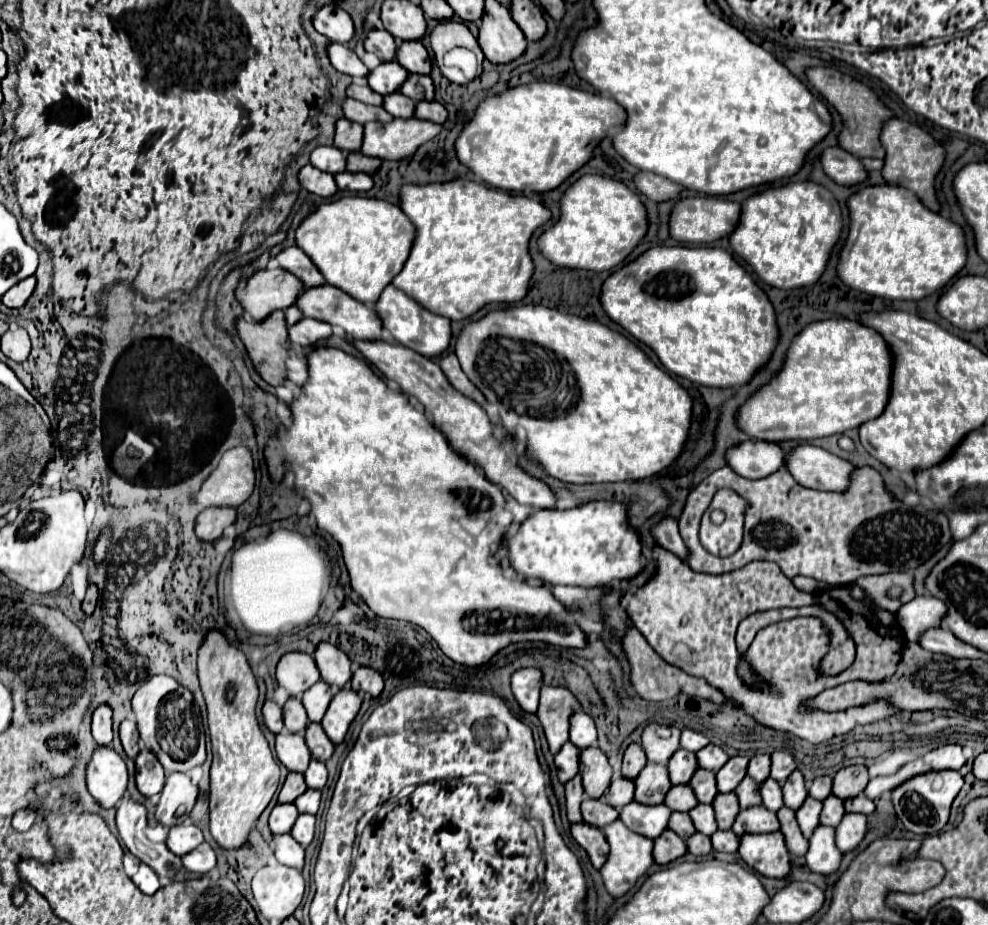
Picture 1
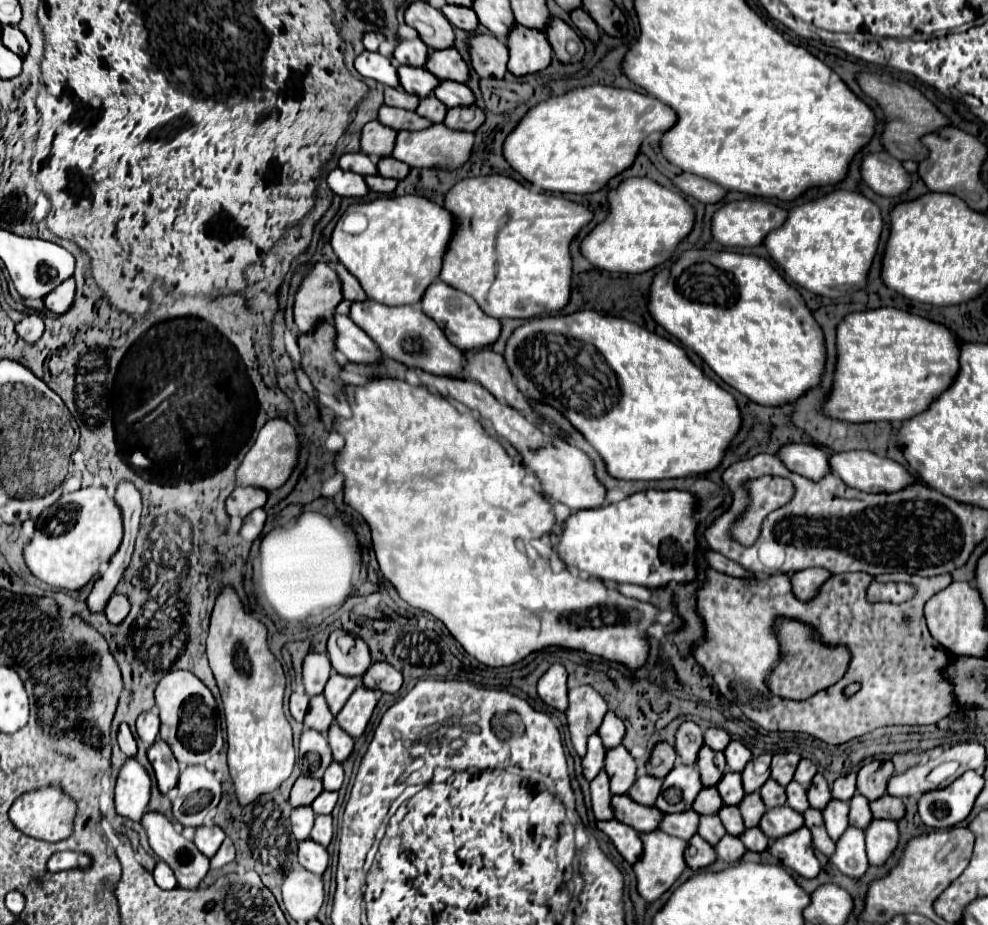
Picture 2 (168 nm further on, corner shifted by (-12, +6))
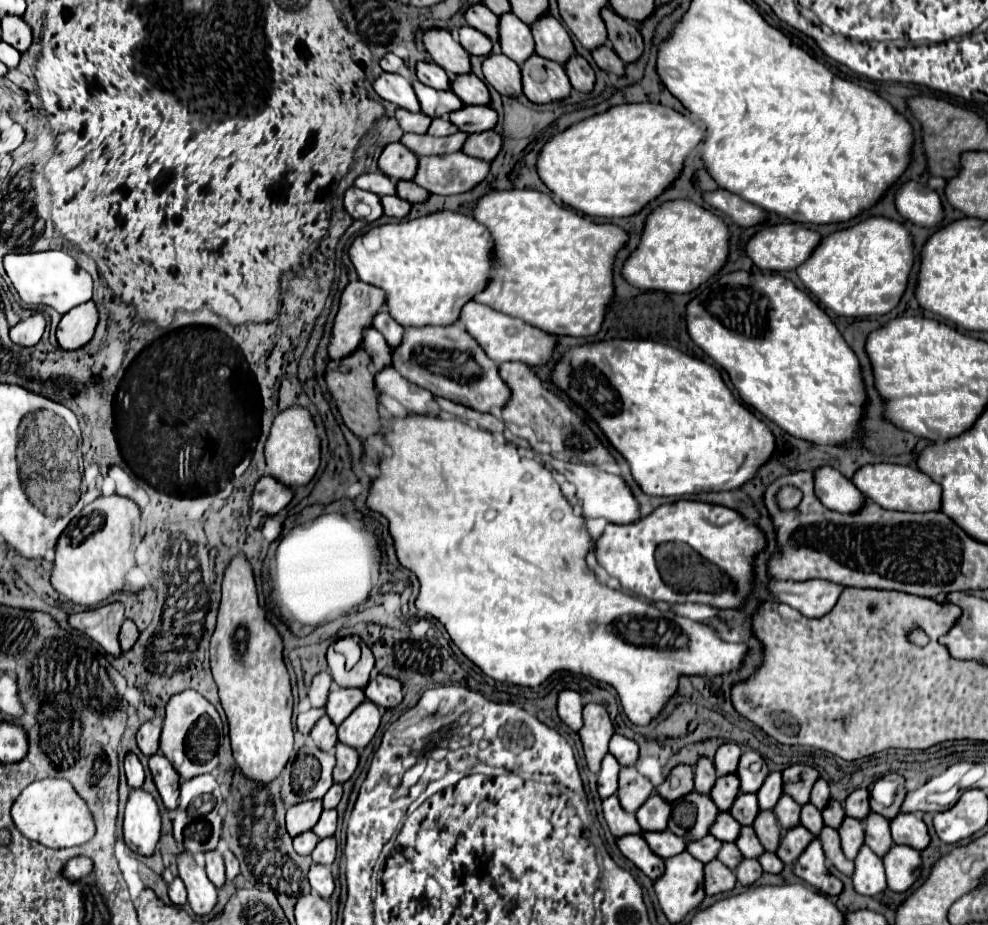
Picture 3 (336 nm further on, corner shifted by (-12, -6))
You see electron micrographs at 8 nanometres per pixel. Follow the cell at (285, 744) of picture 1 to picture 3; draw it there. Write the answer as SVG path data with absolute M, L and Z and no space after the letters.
M315 746L303 748L291 770L291 788L299 800L317 800L323 798L325 792L333 786L333 772L335 756L321 752Z

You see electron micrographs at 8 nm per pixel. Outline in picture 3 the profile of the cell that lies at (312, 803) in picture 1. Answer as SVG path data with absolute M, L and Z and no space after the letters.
M323 810L319 822L315 824L313 832L319 836L319 838L329 838L335 834L335 828L337 828L337 810Z

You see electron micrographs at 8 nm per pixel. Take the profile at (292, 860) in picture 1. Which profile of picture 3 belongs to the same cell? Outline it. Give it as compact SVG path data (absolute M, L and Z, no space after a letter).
M313 864L309 870L309 882L311 882L311 888L317 890L325 900L331 898L333 890L335 890L335 880L333 880L331 870L327 866Z

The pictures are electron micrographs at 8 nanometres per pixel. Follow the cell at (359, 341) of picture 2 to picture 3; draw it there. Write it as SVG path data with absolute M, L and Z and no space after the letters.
M387 368L383 372L375 374L375 382L381 394L393 396L395 400L399 400L409 412L413 414L421 414L421 416L437 416L437 412L433 410L435 404L435 396L415 384L411 384L409 380L405 380L397 370Z

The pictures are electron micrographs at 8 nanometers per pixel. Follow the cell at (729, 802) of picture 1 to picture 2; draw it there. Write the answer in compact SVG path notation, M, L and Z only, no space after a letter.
M757 792L753 794L747 794L741 804L739 804L739 810L741 810L741 816L743 816L743 822L745 822L745 828L753 828L759 824L759 816L763 816L765 808L763 808L763 800Z

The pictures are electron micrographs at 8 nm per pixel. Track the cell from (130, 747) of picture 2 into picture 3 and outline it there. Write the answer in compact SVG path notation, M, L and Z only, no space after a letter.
M127 754L127 758L125 758L125 775L129 788L141 788L143 786L144 768L135 754Z

